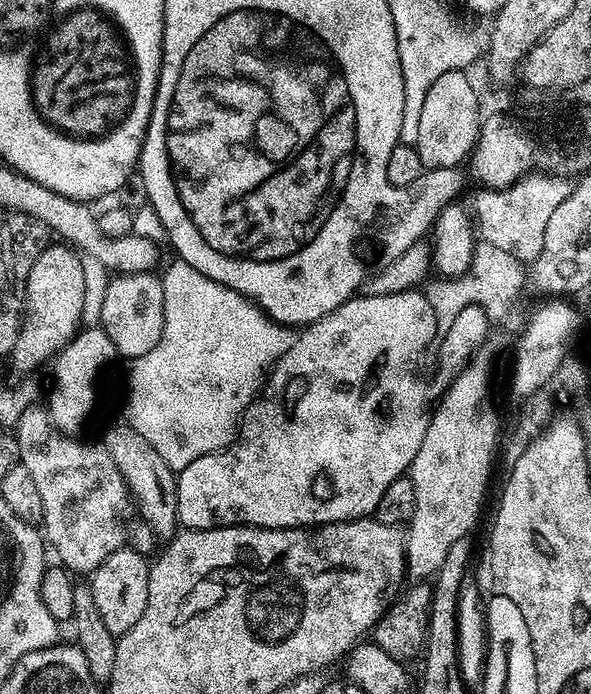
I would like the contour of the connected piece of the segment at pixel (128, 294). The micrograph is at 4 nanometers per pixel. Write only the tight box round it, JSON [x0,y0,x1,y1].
[99,271,164,362]

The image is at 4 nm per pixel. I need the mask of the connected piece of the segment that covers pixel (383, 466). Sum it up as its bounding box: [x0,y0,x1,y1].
[176,290,435,528]

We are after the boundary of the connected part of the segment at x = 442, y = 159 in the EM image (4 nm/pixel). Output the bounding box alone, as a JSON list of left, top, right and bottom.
[416,71,482,169]

